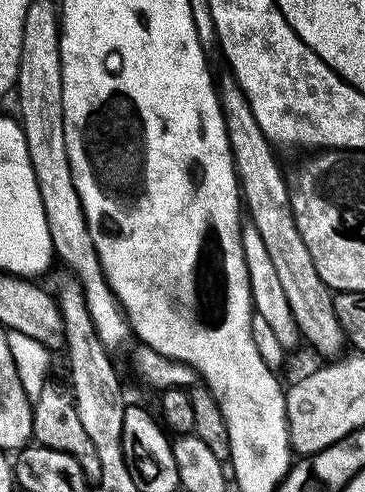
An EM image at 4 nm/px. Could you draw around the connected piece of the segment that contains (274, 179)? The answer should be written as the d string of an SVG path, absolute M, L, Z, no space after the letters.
M230 76L218 79L217 93L219 105L223 108L223 119L227 125L227 139L231 145L231 159L235 161L235 175L239 178L239 192L242 203L245 205L246 215L257 228L257 233L269 252L271 263L273 263L277 276L281 283L281 289L285 291L285 297L289 299L289 308L293 311L293 320L297 320L297 328L300 337L315 348L325 359L333 360L342 355L345 347L343 329L337 320L335 311L335 300L333 292L317 276L317 264L313 264L313 256L309 256L309 248L305 248L305 240L301 240L301 232L297 232L297 220L293 216L291 207L291 188L288 179L283 179L283 170L275 160L271 143L261 132L237 80Z

